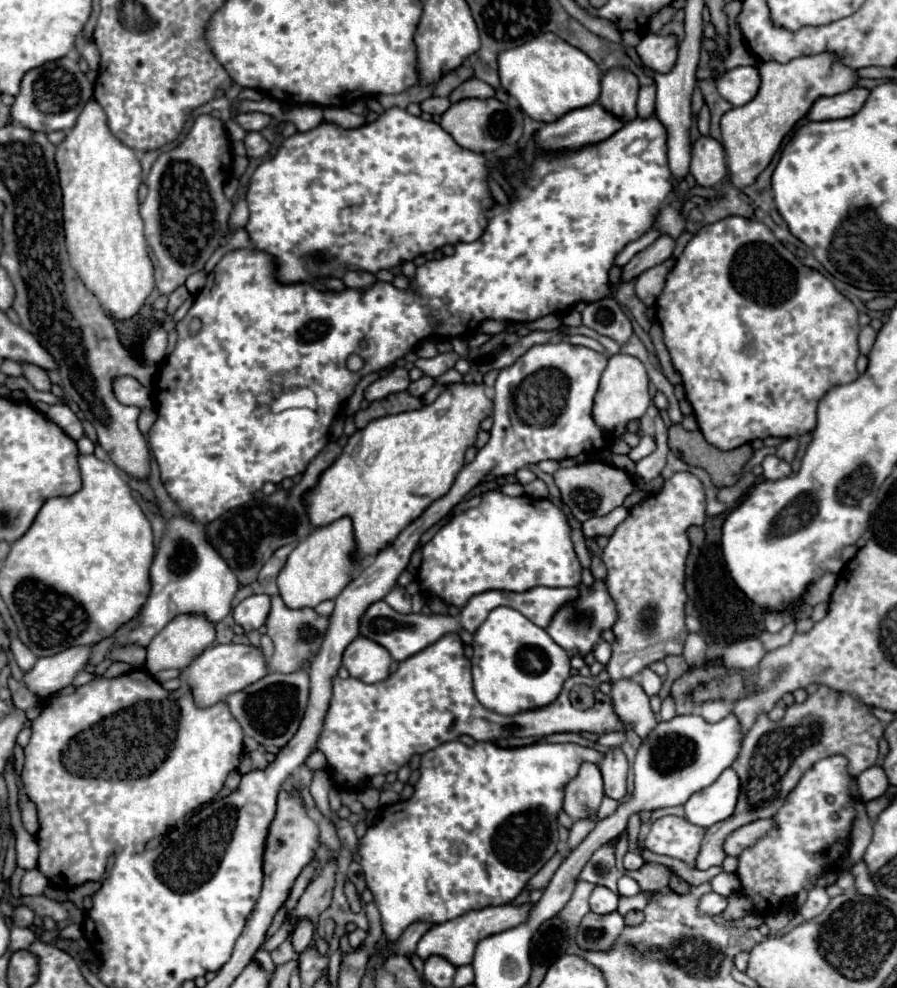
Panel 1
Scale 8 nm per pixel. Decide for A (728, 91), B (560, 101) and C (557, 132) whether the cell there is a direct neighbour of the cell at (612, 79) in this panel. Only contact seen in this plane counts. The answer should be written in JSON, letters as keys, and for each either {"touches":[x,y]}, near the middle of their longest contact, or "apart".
{"A":"apart","B":{"touches":[600,86]},"C":{"touches":[610,112]}}

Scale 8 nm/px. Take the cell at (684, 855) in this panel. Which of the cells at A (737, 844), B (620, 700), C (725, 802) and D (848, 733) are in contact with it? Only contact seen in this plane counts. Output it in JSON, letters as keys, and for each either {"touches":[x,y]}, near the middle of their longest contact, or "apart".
{"A":"apart","B":"apart","C":{"touches":[693,823]},"D":{"touches":[700,847]}}

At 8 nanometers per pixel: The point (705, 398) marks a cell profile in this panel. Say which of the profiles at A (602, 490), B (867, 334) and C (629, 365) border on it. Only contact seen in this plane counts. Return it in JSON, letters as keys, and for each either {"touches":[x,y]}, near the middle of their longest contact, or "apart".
{"A":"apart","B":{"touches":[857,340]},"C":"apart"}

